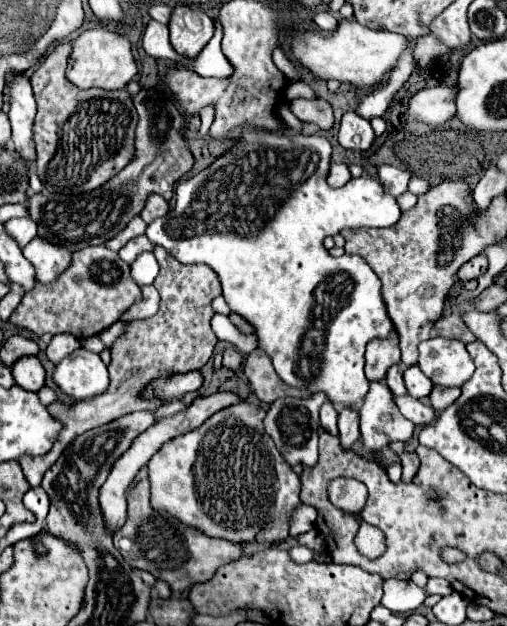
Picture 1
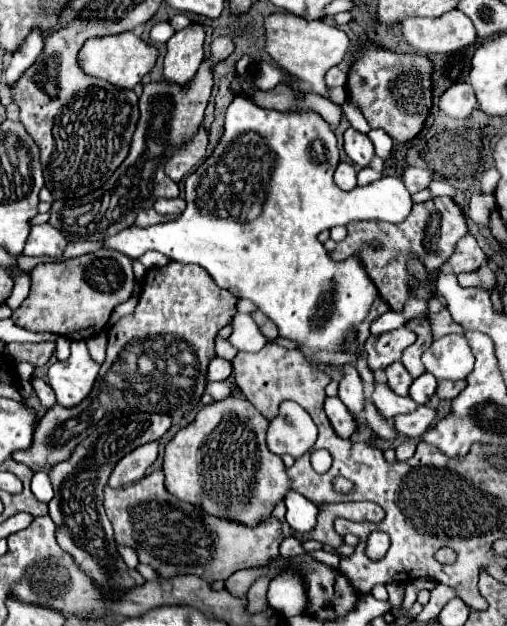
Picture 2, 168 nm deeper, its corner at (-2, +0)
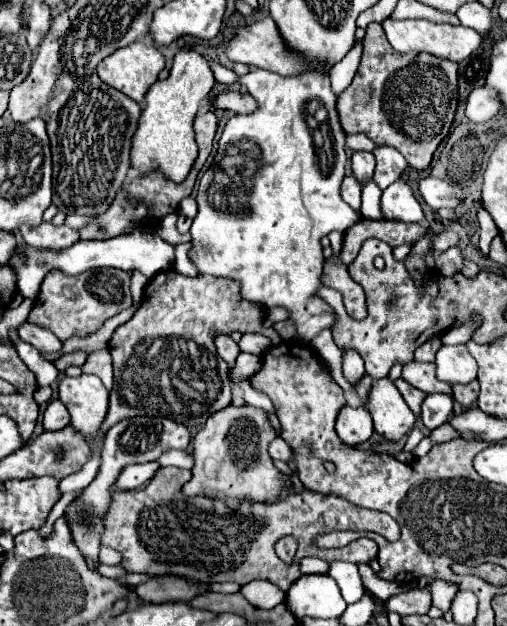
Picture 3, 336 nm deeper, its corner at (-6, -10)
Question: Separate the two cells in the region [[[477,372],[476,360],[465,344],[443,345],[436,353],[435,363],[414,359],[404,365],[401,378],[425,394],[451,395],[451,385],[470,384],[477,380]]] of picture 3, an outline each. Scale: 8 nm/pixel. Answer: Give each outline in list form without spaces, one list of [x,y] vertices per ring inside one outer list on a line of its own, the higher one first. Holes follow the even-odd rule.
[[[443,345],[435,356],[436,376],[447,384],[470,384],[477,380],[478,365],[468,347]]]
[[[416,359],[404,365],[401,378],[422,390],[425,394],[443,393],[451,395],[451,385],[441,382],[436,376],[435,363],[419,362]]]

